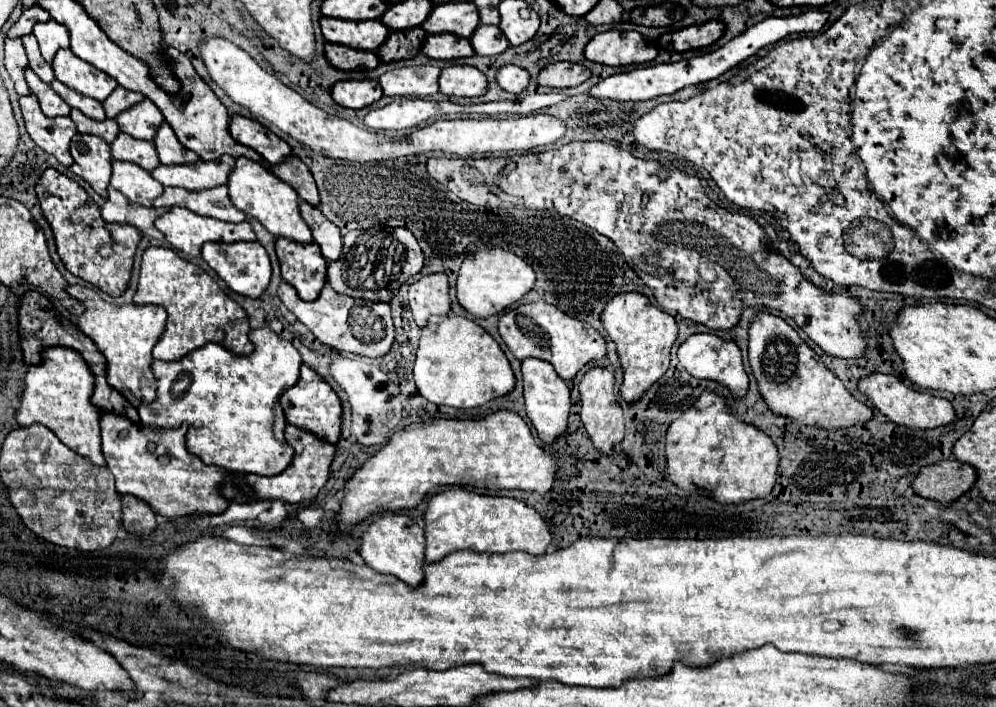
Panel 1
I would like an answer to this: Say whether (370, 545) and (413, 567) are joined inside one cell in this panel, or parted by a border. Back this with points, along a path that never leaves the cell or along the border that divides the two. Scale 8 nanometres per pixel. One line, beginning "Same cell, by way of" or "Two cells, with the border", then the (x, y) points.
Same cell, by way of (371, 553), (400, 571)

